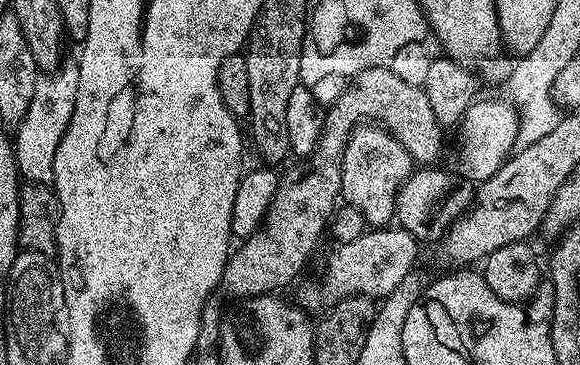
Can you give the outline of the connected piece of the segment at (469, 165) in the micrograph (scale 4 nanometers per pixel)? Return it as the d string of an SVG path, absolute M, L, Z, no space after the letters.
M477 99L469 106L459 122L458 131L455 133L456 152L452 153L448 160L445 159L445 169L469 182L488 180L513 155L517 147L518 122L519 114L507 99Z

